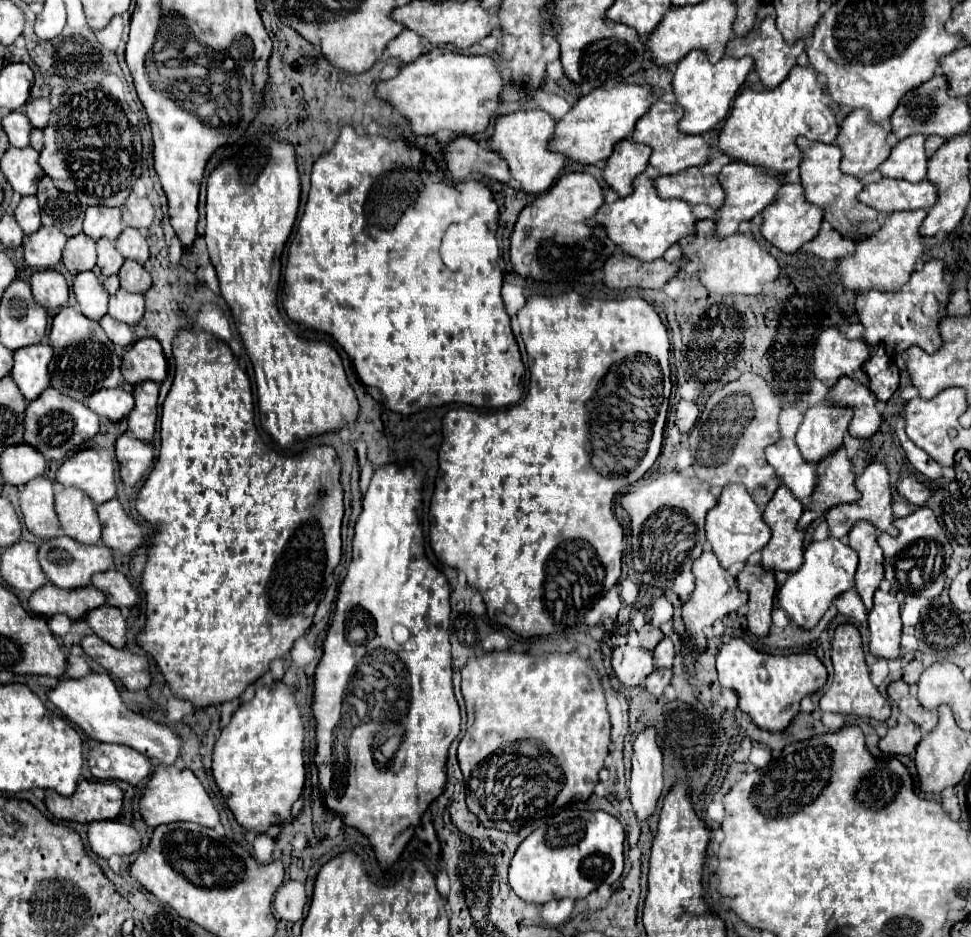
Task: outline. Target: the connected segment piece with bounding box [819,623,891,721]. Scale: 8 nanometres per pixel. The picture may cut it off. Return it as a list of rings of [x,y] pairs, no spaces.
[[[839,625],[835,629],[833,641],[831,641],[831,661],[833,661],[833,683],[823,693],[819,707],[829,713],[841,713],[841,715],[857,715],[857,717],[871,717],[875,721],[887,721],[891,715],[891,705],[887,705],[887,699],[877,691],[877,687],[871,683],[865,655],[863,655],[863,643],[861,635],[853,625]]]

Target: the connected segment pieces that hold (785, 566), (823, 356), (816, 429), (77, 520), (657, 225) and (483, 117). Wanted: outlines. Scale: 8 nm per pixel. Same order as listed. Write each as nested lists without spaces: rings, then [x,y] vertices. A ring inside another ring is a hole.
[[[779,487],[773,495],[773,499],[763,507],[763,521],[767,521],[771,529],[771,539],[761,551],[761,565],[765,571],[785,571],[795,573],[803,565],[803,531],[797,529],[797,521],[803,513],[803,505],[799,499],[795,499],[787,487]]]
[[[829,327],[815,345],[813,373],[827,387],[833,387],[841,375],[853,377],[853,373],[869,359],[871,351],[865,341],[847,341],[843,333]]]
[[[825,401],[807,409],[795,437],[803,459],[819,463],[827,453],[831,453],[831,449],[837,449],[843,443],[851,415],[851,409],[833,407]]]
[[[75,487],[55,493],[55,513],[63,533],[79,543],[93,545],[101,539],[101,523],[93,501]]]
[[[645,173],[635,179],[635,189],[629,197],[617,199],[615,203],[603,203],[595,217],[591,217],[591,225],[607,229],[607,235],[617,247],[623,249],[623,253],[631,253],[631,257],[639,257],[641,261],[659,259],[679,239],[695,233],[691,205],[679,199],[661,199],[653,187],[653,181]]]
[[[433,49],[419,55],[415,61],[401,67],[397,77],[377,85],[377,97],[387,101],[409,121],[415,135],[435,135],[437,131],[453,131],[473,135],[487,129],[499,107],[503,79],[491,57],[459,55],[443,49]]]

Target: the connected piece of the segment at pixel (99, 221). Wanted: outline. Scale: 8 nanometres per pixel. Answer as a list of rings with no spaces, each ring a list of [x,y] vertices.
[[[87,207],[85,221],[83,221],[83,233],[91,239],[107,237],[109,241],[115,241],[119,233],[123,231],[123,219],[121,209],[113,207]]]

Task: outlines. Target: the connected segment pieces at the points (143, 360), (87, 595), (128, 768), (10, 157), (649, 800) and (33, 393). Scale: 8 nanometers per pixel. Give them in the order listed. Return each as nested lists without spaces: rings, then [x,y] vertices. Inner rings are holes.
[[[153,337],[137,339],[135,345],[123,355],[121,375],[131,385],[147,379],[161,383],[167,375],[167,363],[159,341]]]
[[[47,583],[43,585],[43,589],[37,589],[29,599],[29,609],[33,613],[41,617],[53,617],[57,613],[65,613],[71,621],[85,617],[87,611],[97,609],[101,605],[105,605],[105,595],[93,585],[67,591],[59,589],[53,583]]]
[[[99,743],[97,747],[91,749],[89,767],[91,767],[91,775],[95,779],[121,779],[131,785],[145,781],[153,771],[153,765],[149,763],[149,759],[145,755],[141,755],[135,749],[129,749],[125,745],[109,745],[109,743]],[[101,755],[109,759],[109,763],[111,763],[109,769],[97,767],[95,761]]]
[[[9,147],[1,159],[1,171],[19,195],[35,195],[43,169],[37,163],[39,153],[33,147]]]
[[[643,729],[633,743],[633,771],[629,785],[629,799],[639,821],[647,821],[663,791],[661,751],[655,743],[655,729]]]
[[[35,343],[13,353],[15,363],[9,375],[13,377],[21,395],[27,401],[33,401],[49,387],[47,365],[51,357],[53,357],[53,349],[43,343]]]

